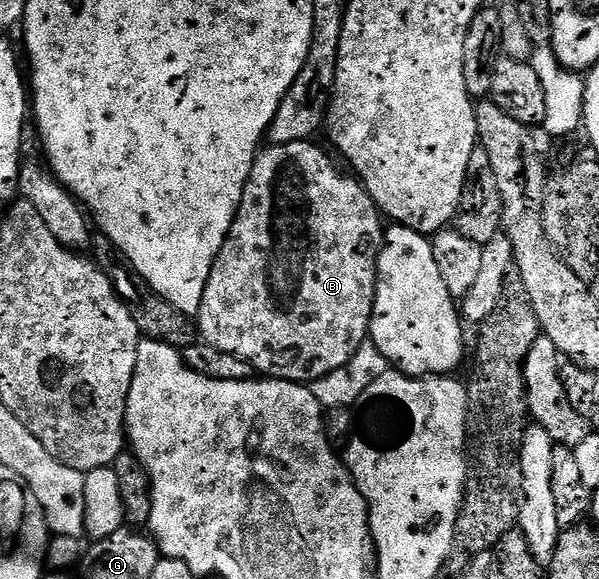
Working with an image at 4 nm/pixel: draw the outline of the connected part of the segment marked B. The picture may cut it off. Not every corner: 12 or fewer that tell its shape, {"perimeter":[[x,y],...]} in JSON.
{"perimeter":[[260,150],[202,342],[304,385],[368,342],[385,219]]}

